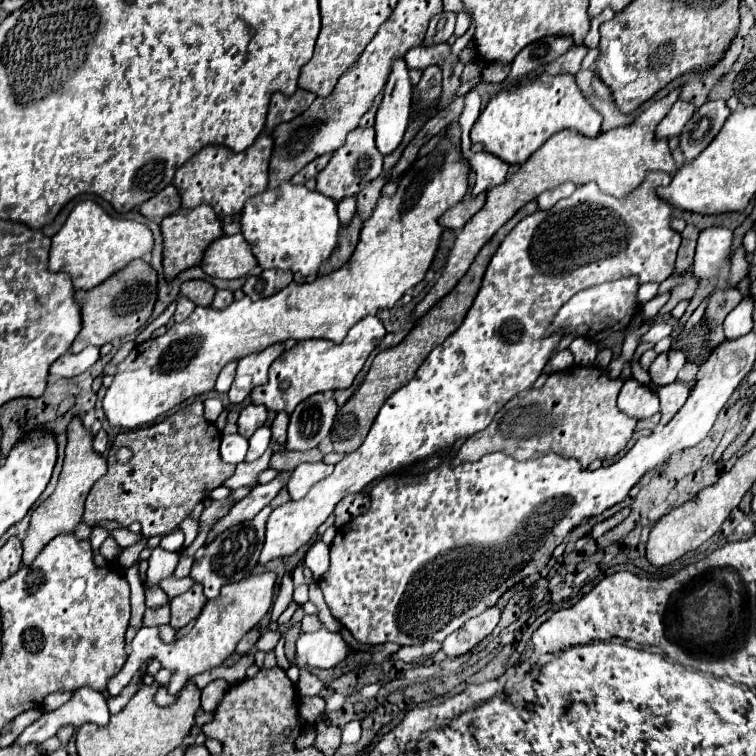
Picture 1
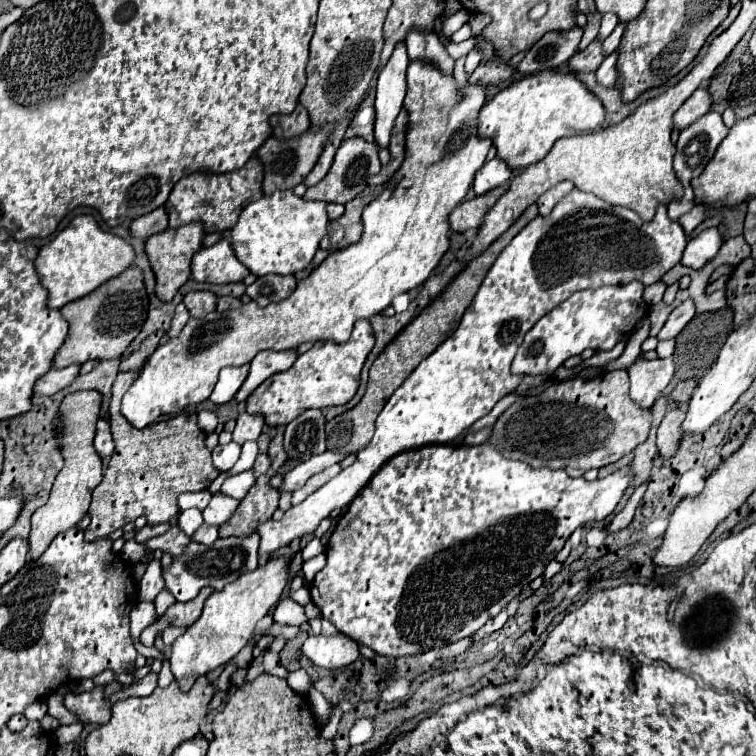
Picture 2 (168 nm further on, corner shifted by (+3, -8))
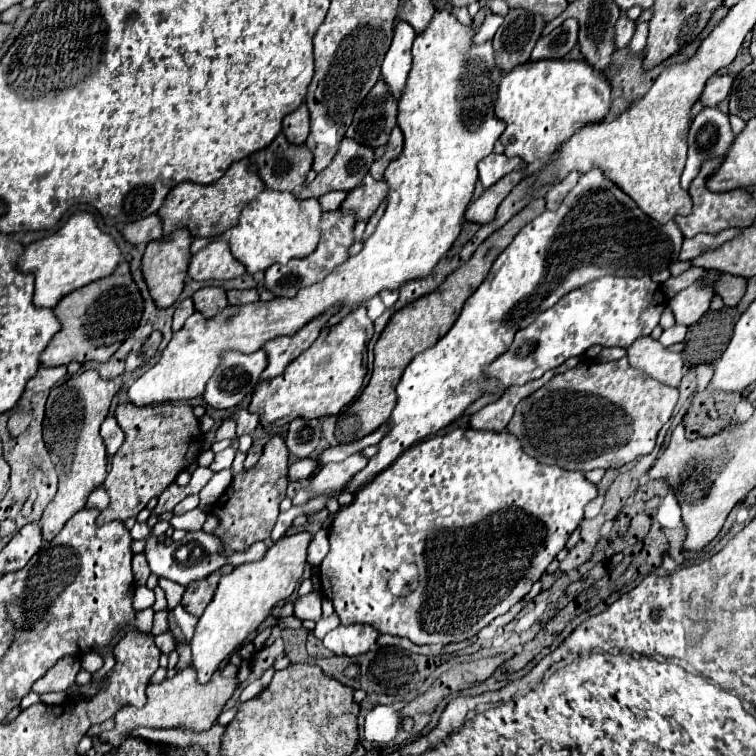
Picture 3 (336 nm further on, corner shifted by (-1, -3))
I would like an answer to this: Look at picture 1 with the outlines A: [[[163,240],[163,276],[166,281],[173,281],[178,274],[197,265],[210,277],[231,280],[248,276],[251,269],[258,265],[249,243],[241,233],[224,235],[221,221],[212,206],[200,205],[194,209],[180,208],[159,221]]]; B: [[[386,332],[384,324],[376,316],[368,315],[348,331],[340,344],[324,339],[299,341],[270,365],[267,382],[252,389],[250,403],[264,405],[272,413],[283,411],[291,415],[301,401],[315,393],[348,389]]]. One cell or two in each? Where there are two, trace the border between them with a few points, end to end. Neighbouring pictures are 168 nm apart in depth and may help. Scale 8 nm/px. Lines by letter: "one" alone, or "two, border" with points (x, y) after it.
A: two, border (222, 233), (203, 251), (200, 265)
B: one

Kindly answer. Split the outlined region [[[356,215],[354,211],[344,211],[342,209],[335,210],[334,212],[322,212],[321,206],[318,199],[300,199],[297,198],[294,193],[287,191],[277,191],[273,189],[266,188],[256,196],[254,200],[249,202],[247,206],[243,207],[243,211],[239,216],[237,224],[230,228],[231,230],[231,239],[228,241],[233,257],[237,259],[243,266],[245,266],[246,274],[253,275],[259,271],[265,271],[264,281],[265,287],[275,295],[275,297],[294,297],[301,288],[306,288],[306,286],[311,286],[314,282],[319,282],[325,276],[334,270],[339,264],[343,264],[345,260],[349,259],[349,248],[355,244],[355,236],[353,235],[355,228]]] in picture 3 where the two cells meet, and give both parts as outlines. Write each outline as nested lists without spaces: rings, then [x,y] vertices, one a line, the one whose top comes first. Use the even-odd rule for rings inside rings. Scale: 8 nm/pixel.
[[[265,187],[265,189],[263,189],[263,191],[259,195],[257,195],[254,200],[249,202],[247,206],[243,207],[243,211],[241,211],[237,224],[235,224],[233,228],[230,228],[231,239],[228,241],[228,244],[230,246],[233,257],[241,262],[243,266],[245,266],[246,274],[249,275],[253,275],[261,270],[267,271],[267,268],[271,267],[271,265],[273,264],[287,264],[287,262],[289,262],[289,260],[291,259],[305,258],[305,256],[312,254],[315,251],[315,248],[317,248],[318,246],[320,239],[319,222],[321,220],[321,215],[323,215],[323,212],[321,210],[318,199],[300,199],[297,198],[294,193],[287,191],[277,191]]]
[[[342,209],[334,212],[323,212],[319,222],[320,239],[317,248],[305,258],[291,259],[287,264],[273,264],[267,268],[264,275],[265,287],[275,295],[275,297],[294,297],[301,288],[311,286],[314,282],[319,282],[334,270],[339,264],[343,264],[349,259],[349,248],[355,244],[353,235],[356,215],[354,211],[344,211]]]

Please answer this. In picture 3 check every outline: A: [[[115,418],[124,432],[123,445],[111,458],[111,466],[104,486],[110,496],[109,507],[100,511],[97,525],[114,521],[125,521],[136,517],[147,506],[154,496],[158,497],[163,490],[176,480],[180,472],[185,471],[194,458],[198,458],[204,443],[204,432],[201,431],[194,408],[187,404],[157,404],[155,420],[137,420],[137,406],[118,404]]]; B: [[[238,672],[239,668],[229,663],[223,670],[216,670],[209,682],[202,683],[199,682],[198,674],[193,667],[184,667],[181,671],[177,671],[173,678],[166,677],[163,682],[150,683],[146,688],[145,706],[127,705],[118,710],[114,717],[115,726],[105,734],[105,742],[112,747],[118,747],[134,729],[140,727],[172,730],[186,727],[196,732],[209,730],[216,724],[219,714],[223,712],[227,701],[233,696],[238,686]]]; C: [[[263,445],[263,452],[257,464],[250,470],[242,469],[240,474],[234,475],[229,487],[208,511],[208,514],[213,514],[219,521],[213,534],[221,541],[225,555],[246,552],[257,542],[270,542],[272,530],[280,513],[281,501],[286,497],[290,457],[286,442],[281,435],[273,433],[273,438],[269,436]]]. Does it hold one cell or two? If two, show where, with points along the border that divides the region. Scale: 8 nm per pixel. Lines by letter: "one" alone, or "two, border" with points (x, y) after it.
A: one
B: one
C: one

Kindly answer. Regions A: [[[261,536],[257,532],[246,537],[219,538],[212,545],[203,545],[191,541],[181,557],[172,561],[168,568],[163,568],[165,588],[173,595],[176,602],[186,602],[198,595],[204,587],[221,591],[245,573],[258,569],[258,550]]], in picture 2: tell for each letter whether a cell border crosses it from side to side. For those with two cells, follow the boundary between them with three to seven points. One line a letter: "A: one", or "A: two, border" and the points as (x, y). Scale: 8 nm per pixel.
A: one

